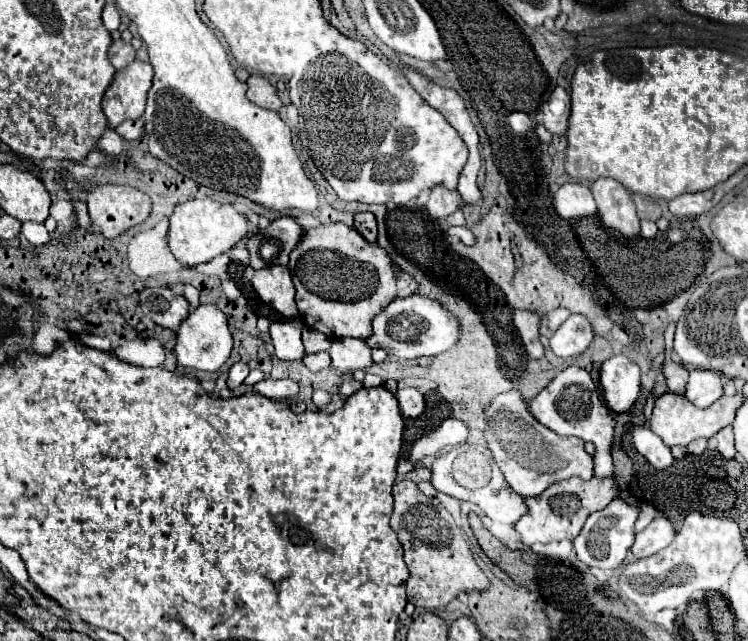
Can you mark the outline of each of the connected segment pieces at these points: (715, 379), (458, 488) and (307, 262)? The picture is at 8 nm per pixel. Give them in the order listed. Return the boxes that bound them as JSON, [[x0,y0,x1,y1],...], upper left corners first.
[[685,370,723,408],[431,458,527,524],[287,224,419,338]]

